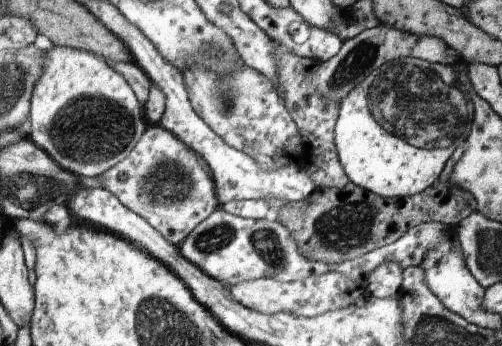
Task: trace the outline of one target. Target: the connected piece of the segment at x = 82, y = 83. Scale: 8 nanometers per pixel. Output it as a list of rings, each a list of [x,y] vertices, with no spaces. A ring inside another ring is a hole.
[[[70,46],[44,51],[42,71],[31,97],[29,139],[77,176],[98,177],[124,161],[146,131],[141,103],[127,79],[103,56]]]

